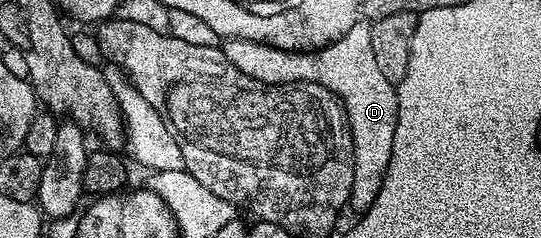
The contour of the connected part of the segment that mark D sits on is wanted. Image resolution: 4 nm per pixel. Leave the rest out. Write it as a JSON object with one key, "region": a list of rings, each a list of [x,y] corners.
{"region":[[[366,19],[352,21],[349,32],[319,50],[282,50],[253,40],[229,38],[222,43],[223,55],[240,72],[270,86],[286,82],[318,82],[343,103],[353,140],[353,188],[350,209],[367,213],[377,198],[388,171],[397,126],[399,96],[396,85],[380,73],[371,45],[371,25]]]}

